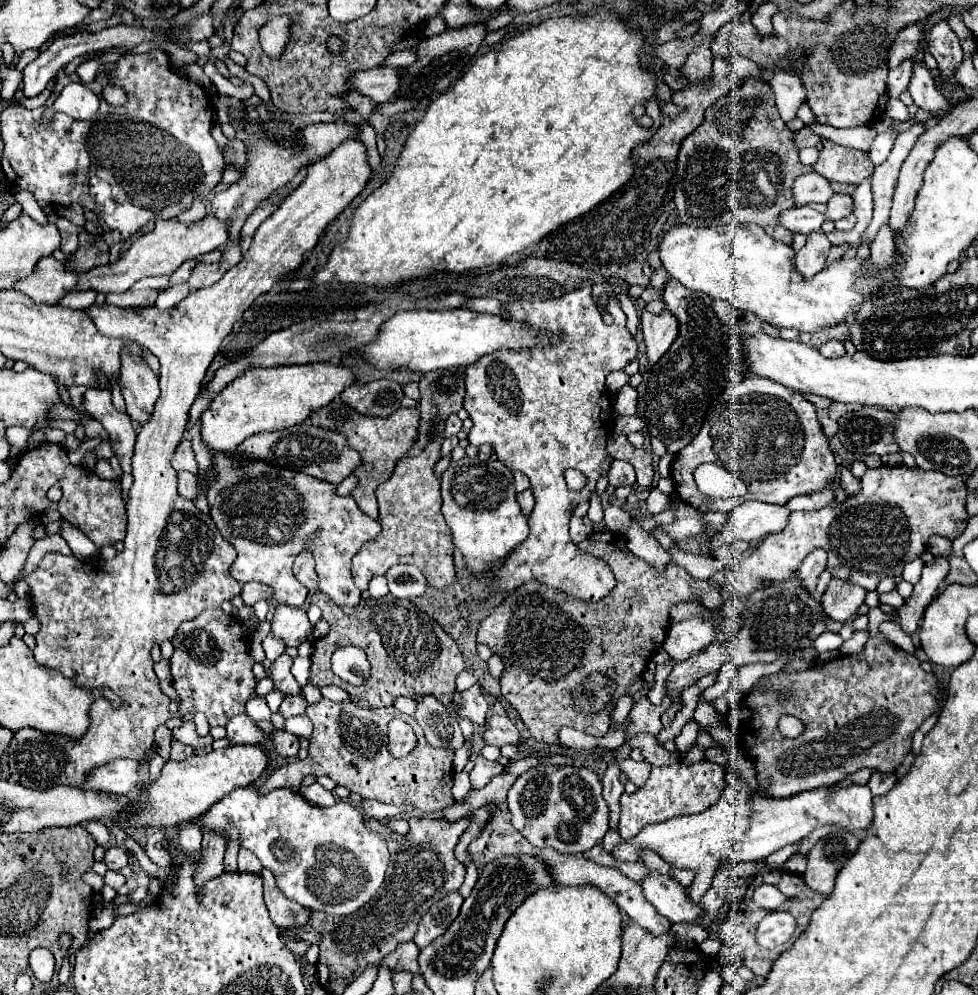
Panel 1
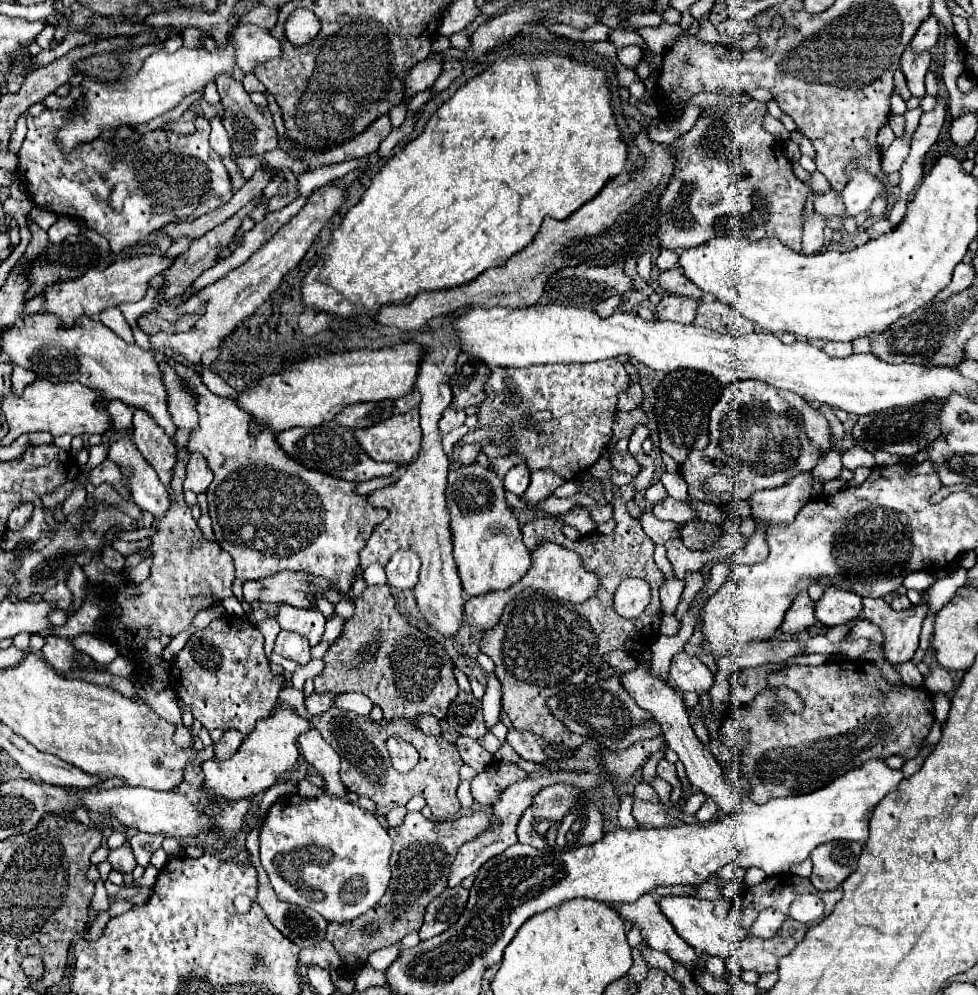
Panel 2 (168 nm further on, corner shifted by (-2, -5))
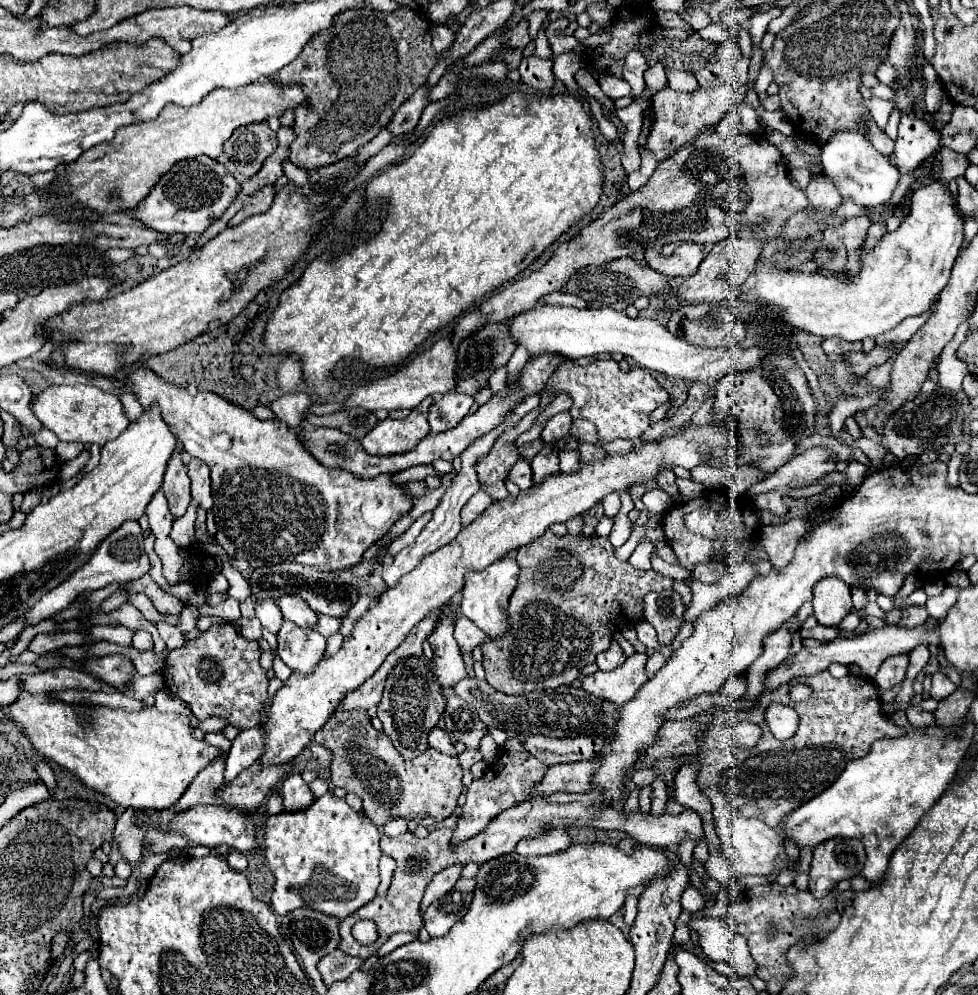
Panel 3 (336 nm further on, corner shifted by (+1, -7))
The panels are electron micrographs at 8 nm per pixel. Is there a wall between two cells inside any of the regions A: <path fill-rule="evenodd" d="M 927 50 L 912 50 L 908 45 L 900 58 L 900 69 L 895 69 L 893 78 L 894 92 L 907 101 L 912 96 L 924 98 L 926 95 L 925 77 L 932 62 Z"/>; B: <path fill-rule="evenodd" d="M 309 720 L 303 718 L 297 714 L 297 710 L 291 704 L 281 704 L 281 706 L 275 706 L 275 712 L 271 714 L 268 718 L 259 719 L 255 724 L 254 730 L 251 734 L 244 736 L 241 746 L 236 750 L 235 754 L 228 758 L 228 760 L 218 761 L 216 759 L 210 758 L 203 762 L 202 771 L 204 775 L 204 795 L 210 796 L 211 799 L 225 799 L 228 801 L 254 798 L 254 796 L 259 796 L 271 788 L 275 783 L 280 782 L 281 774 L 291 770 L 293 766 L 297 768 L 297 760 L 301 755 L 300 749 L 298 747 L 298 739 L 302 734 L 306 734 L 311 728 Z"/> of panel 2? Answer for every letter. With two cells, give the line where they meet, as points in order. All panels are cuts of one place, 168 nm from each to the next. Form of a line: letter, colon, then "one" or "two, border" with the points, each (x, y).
A: two, border (900, 69), (907, 89), (912, 95)
B: one

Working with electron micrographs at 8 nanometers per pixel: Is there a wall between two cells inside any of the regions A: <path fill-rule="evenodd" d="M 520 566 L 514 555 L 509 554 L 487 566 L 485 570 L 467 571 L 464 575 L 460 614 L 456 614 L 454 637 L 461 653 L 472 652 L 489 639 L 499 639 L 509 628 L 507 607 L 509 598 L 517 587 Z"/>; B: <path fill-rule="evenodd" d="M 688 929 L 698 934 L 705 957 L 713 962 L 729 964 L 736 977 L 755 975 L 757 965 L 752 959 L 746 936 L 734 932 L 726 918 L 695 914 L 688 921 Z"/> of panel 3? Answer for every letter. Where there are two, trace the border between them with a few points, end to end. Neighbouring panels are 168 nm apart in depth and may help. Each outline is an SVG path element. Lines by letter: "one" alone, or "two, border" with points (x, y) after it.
A: two, border (460, 614), (465, 615), (489, 638)
B: one

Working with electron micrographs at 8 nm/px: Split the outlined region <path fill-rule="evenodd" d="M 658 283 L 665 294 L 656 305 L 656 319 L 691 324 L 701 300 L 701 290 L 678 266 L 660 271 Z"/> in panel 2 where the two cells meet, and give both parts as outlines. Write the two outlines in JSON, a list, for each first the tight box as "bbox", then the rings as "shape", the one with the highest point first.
[{"bbox":[658,266,701,298],"shape":[[[678,266],[660,271],[658,283],[667,294],[680,294],[689,298],[701,298],[701,290],[690,278],[686,278]]]},{"bbox":[656,293,702,324],"shape":[[[665,293],[661,297],[661,302],[656,305],[656,319],[691,324],[700,302],[702,301],[680,294]]]}]

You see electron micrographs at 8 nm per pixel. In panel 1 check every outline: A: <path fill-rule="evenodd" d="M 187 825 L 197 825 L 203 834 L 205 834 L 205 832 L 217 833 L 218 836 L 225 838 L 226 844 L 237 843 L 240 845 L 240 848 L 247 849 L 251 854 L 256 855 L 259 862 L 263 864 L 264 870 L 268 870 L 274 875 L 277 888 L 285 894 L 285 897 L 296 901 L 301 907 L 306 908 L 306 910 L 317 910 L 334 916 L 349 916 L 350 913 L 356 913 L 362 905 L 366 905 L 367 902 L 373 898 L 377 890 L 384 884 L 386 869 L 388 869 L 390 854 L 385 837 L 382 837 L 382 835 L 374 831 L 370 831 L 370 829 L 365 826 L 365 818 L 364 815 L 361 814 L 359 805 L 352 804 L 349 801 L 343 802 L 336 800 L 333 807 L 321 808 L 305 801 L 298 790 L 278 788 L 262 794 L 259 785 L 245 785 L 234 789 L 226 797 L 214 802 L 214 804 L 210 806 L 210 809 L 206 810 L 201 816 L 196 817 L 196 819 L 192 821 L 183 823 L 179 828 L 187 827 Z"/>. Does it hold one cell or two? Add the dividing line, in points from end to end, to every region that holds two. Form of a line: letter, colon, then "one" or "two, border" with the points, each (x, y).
A: one

